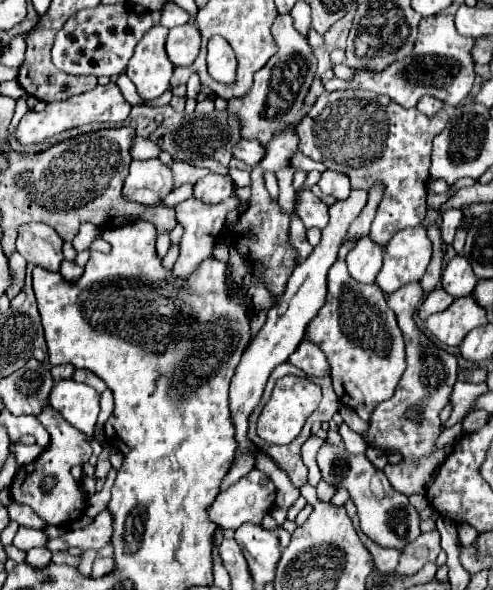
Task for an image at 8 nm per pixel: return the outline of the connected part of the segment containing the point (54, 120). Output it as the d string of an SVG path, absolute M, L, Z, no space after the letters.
M108 83L108 85L96 85L92 91L86 91L82 95L74 95L66 101L54 101L54 103L46 103L44 111L28 111L16 129L16 139L22 145L36 145L42 143L62 131L86 125L86 123L122 123L130 113L130 105L128 101L122 97L120 89L116 87L116 83Z

